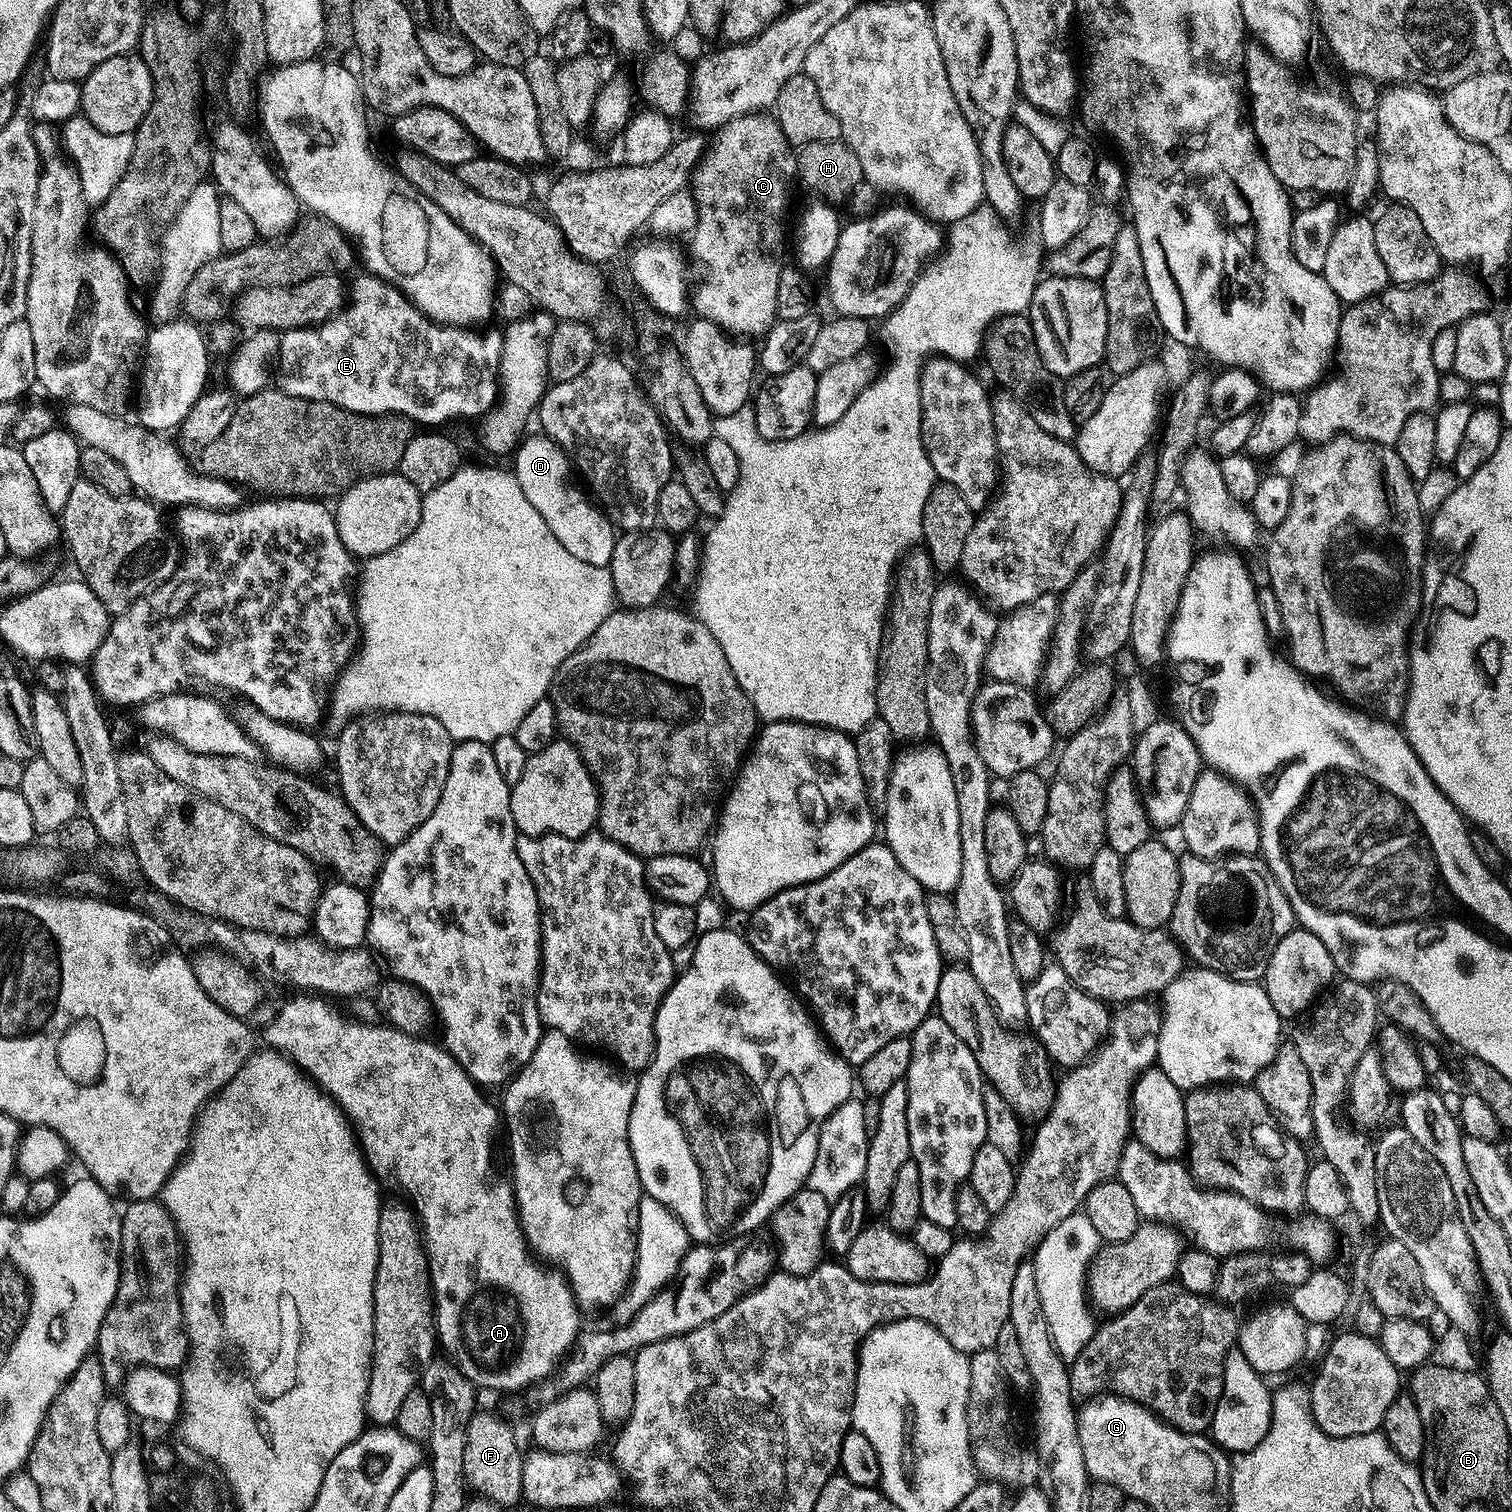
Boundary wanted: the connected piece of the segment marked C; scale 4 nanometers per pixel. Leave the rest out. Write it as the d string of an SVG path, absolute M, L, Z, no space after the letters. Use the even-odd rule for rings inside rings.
M763 111L749 112L747 116L734 118L730 123L723 124L721 128L715 129L711 137L712 145L707 146L706 151L701 155L695 171L690 179L690 191L696 200L697 206L697 223L690 233L692 239L692 256L700 263L700 268L704 271L704 277L700 280L700 285L690 296L690 304L696 307L695 315L697 317L714 322L725 333L736 336L756 336L763 337L764 333L772 329L776 323L776 299L778 298L778 278L782 271L780 259L784 256L784 215L788 212L788 191L792 188L793 182L797 179L797 153L792 145L788 144L787 138L782 132L782 126L775 115L765 114Z

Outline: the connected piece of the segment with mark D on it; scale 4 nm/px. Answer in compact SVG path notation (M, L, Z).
M530 434L517 445L514 459L516 460L512 470L518 478L523 494L538 514L542 515L543 521L550 527L550 532L558 542L569 550L574 558L599 568L607 567L612 561L614 550L610 527L600 514L586 506L580 492L572 490L567 482L565 460L561 451L553 448L548 442L548 436Z

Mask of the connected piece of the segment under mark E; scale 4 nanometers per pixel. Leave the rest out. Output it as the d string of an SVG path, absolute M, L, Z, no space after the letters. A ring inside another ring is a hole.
M360 274L359 284L350 284L350 300L353 300L352 304L350 302L347 307L337 312L332 319L325 320L323 324L311 328L292 328L281 335L278 367L274 372L274 380L277 380L275 383L278 385L279 391L283 392L285 396L330 402L351 412L364 412L367 416L383 416L385 414L406 416L417 425L432 424L428 426L438 426L434 424L444 424L447 420L458 419L459 416L483 417L484 413L496 402L498 398L498 377L500 375L500 355L504 345L503 335L499 331L490 333L483 340L482 337L475 336L472 333L475 331L467 330L465 327L437 324L435 320L430 320L423 312L419 312L407 296L403 292L399 292L393 284L387 284L385 280L371 274Z

